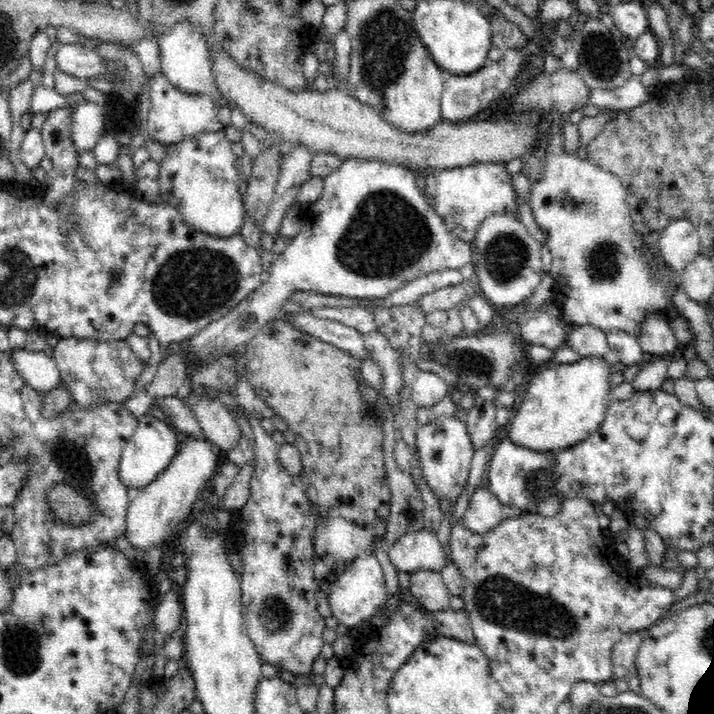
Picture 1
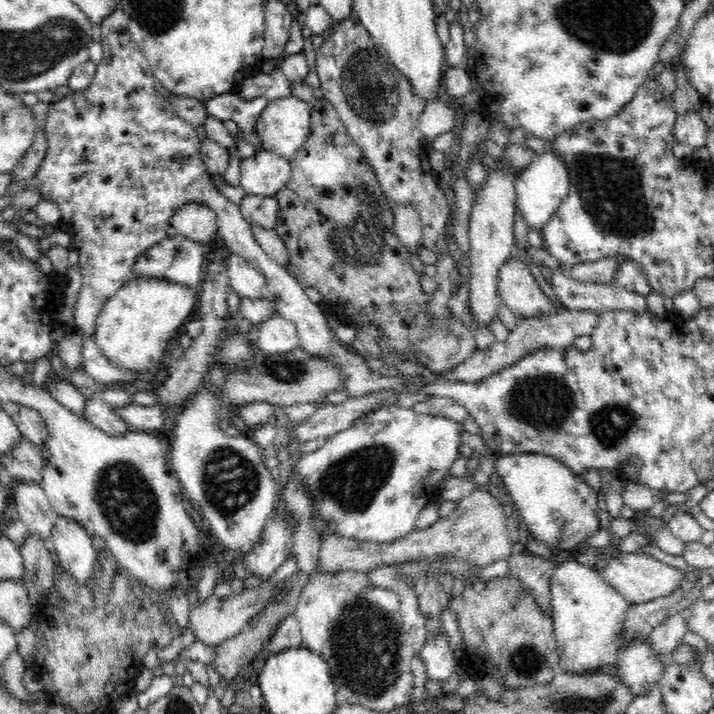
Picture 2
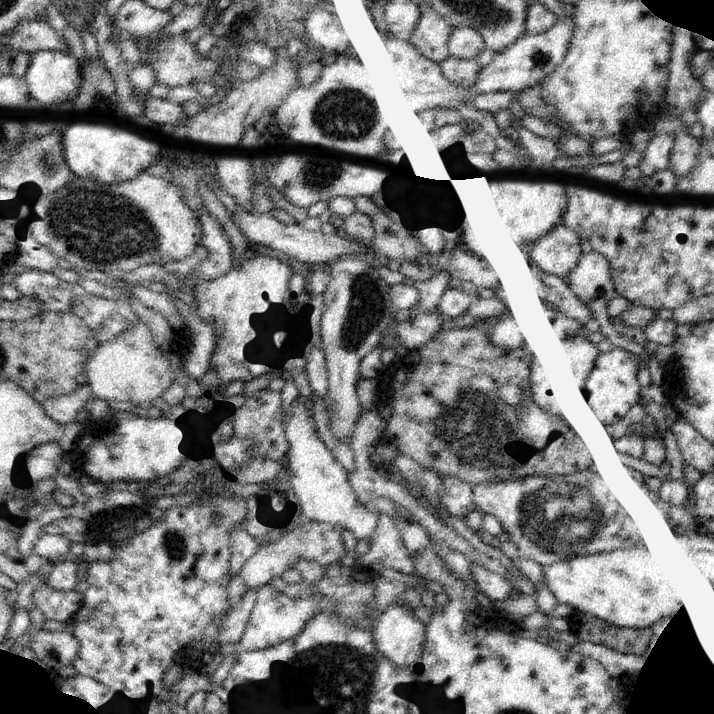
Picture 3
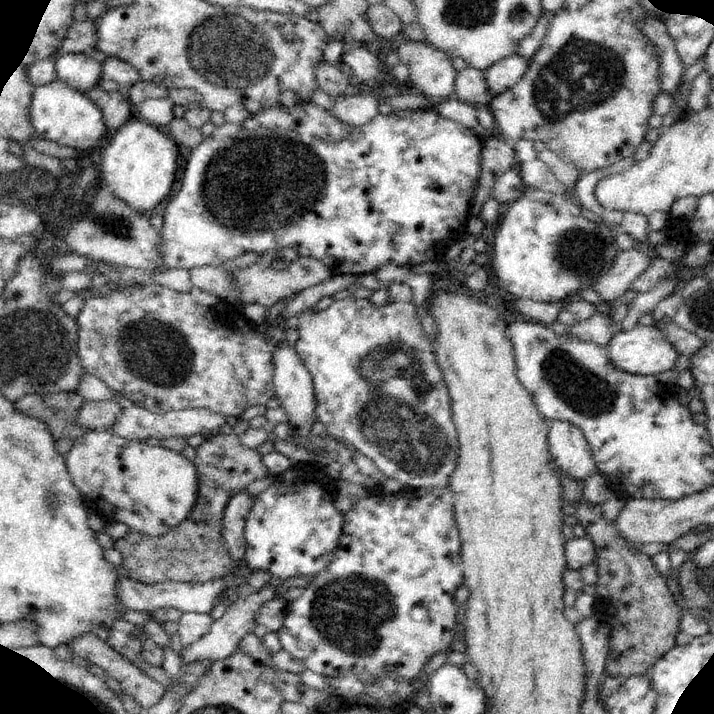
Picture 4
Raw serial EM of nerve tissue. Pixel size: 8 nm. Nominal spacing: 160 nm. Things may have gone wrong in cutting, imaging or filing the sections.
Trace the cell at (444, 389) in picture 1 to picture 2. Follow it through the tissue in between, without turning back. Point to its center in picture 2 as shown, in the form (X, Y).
(280, 336)

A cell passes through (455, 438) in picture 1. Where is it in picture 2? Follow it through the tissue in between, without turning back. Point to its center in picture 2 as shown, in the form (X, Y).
(245, 279)

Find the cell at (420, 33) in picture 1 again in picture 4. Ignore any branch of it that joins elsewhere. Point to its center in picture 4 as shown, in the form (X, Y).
(138, 164)

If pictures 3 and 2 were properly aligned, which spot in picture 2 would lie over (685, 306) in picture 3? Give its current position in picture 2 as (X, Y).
(171, 107)

